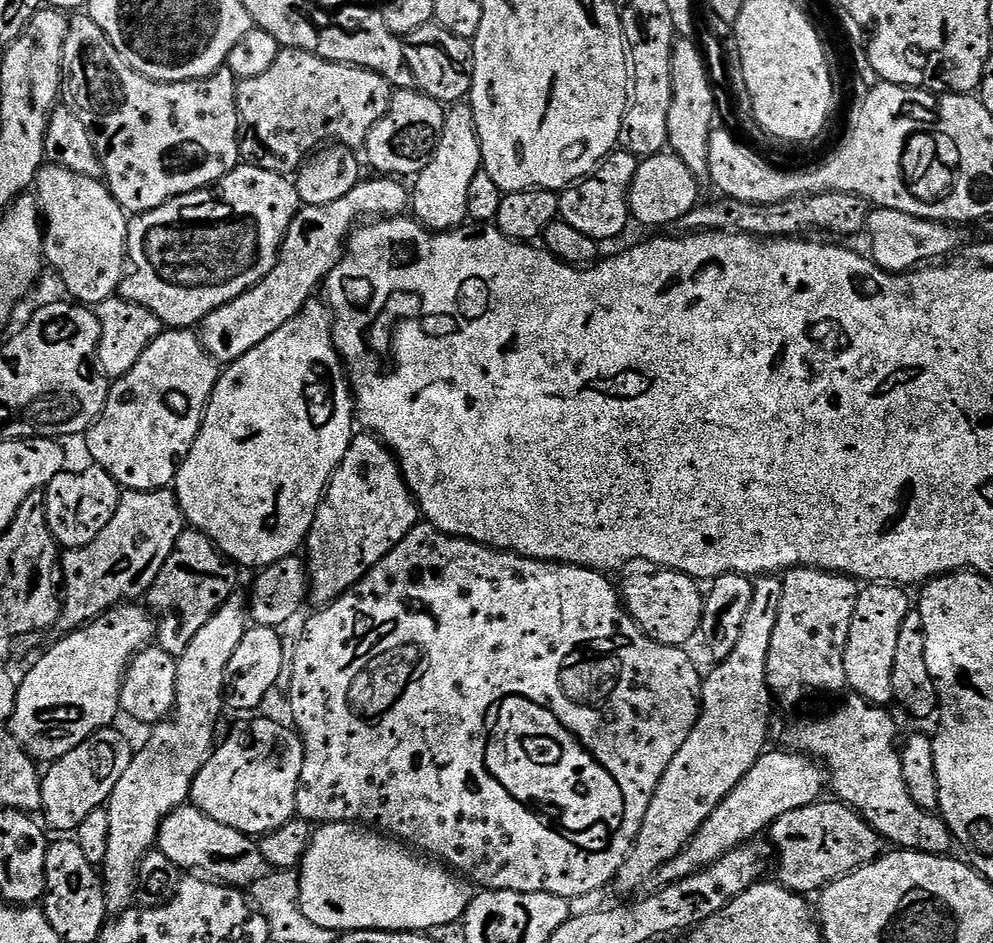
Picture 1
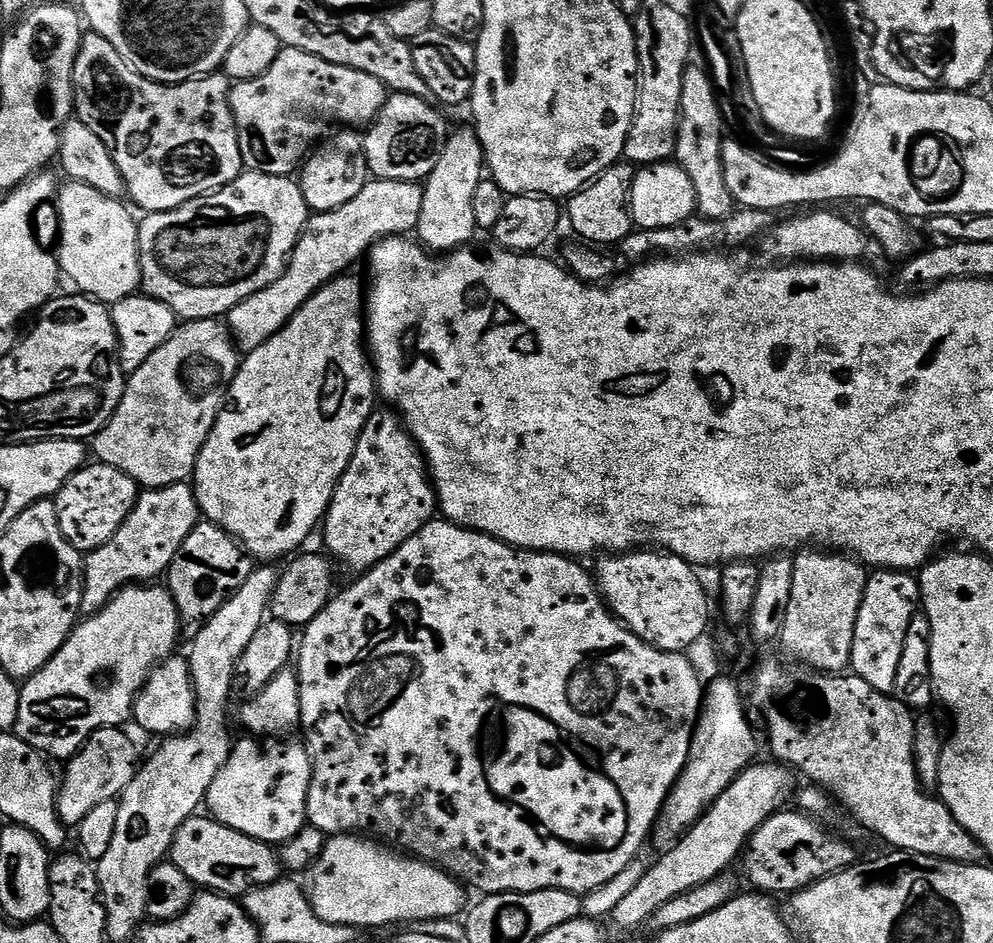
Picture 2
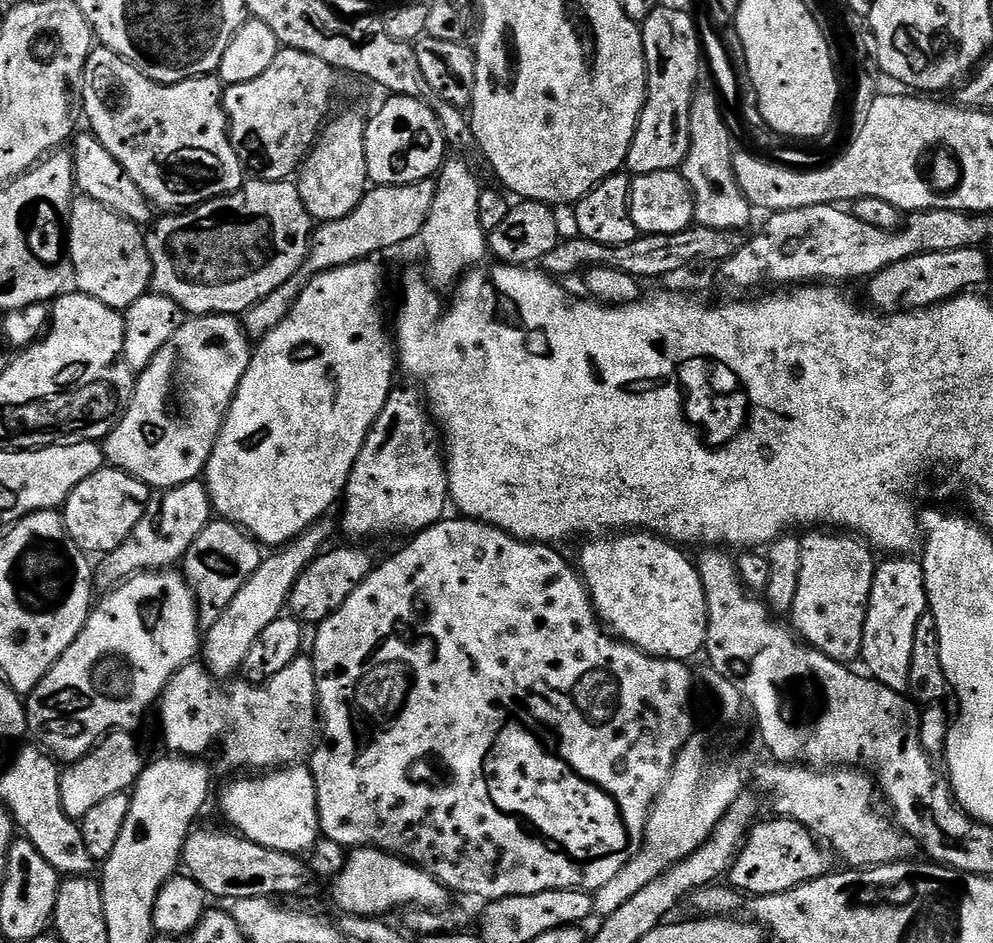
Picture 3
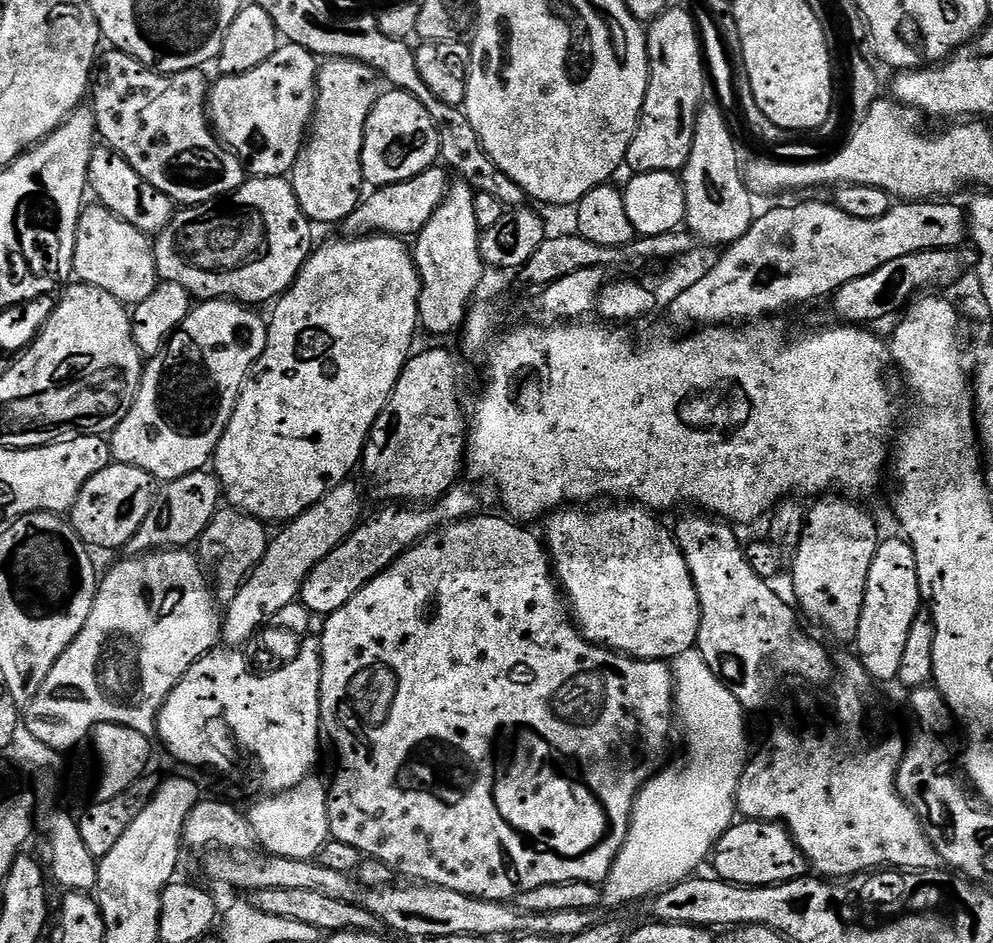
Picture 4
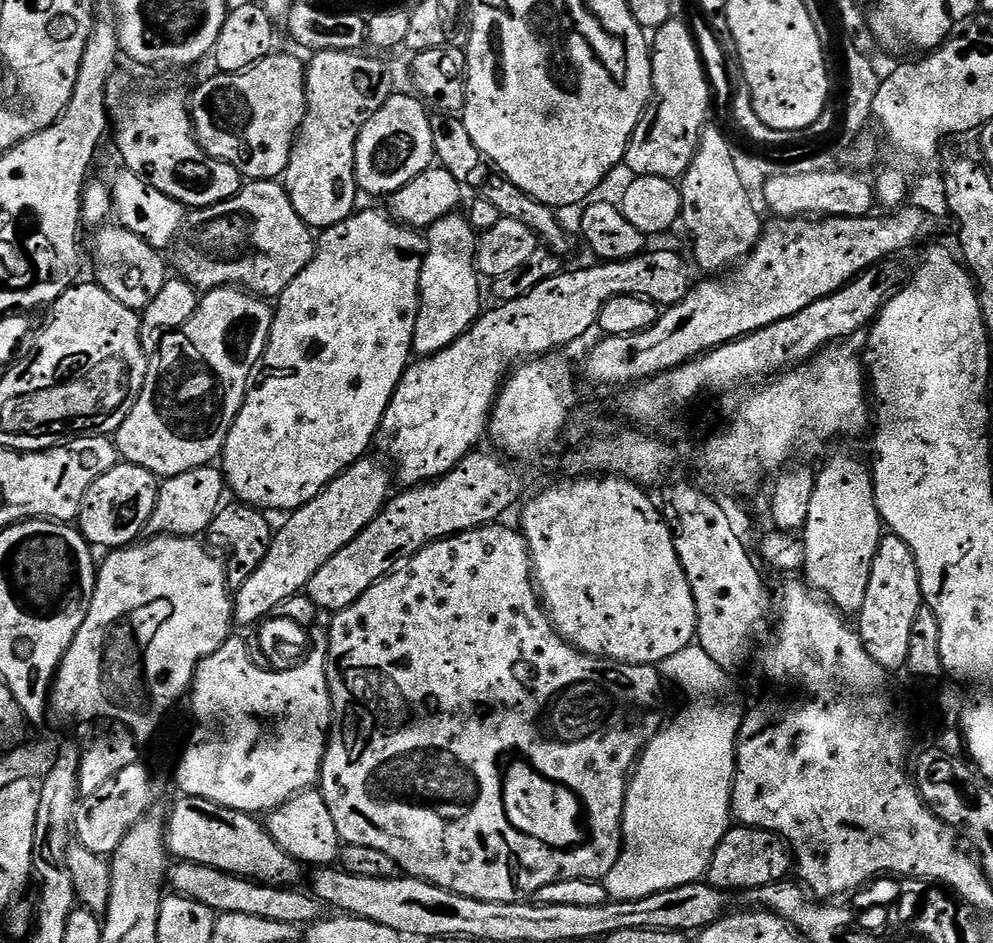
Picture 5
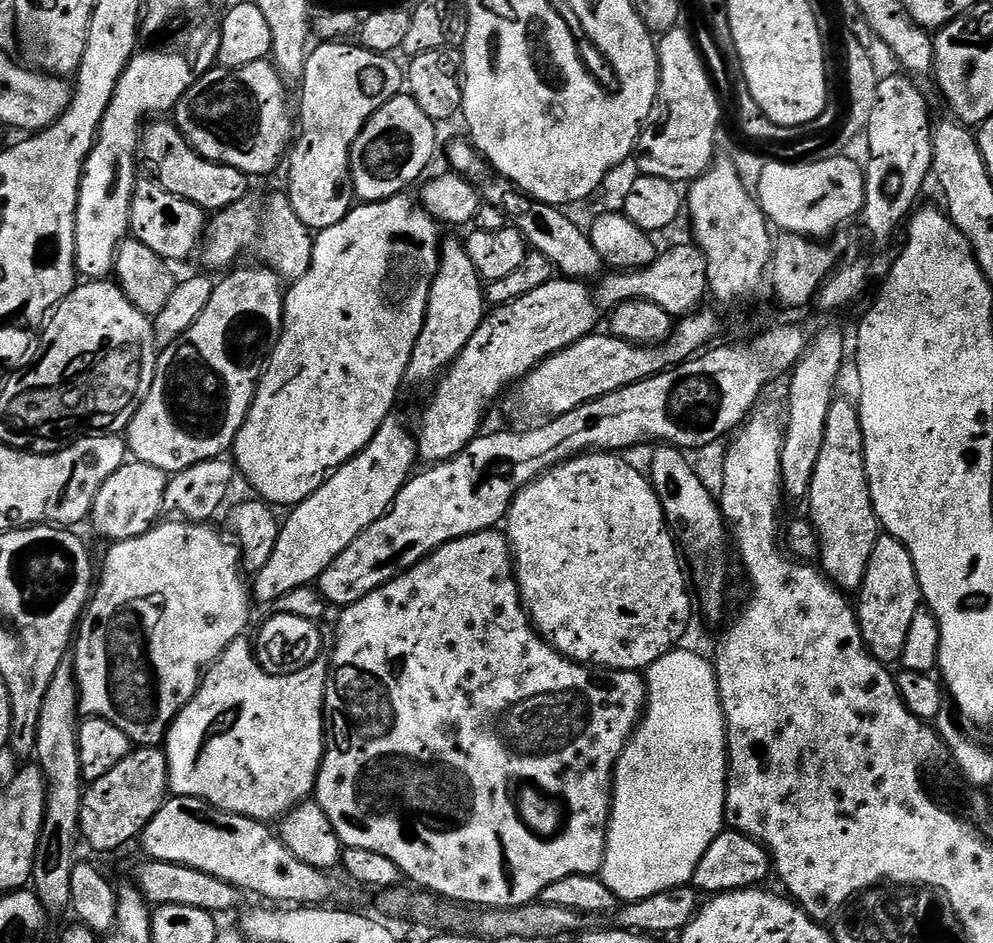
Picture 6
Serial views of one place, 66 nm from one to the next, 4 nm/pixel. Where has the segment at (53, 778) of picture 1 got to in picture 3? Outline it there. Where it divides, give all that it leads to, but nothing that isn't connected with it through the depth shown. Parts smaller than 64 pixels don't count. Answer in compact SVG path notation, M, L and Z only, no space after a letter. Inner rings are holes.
M110 732L81 760L69 763L61 771L62 810L66 810L71 820L79 822L90 810L94 810L94 806L98 806L98 802L102 802L102 798L128 792L135 785L136 779L146 767L146 760L140 757L136 738L130 732Z

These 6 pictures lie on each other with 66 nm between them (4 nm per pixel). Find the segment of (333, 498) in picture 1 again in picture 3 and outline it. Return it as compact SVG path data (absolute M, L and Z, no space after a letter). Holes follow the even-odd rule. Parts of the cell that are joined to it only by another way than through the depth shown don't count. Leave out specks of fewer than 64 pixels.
M393 387L386 406L382 406L378 418L366 434L366 442L354 462L342 497L344 517L341 518L340 524L348 536L372 536L394 530L415 534L445 519L444 507L447 509L450 504L446 460L443 455L436 456L431 436L434 424L421 393L417 389L416 392L412 388Z

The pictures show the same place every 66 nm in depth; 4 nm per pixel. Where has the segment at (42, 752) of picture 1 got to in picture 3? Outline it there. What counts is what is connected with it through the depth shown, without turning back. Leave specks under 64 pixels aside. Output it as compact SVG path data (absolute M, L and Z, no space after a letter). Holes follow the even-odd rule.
M179 571L138 572L115 585L109 592L112 593L101 604L99 601L89 611L88 621L78 638L74 638L54 667L26 696L28 732L36 735L41 740L39 743L60 762L81 760L110 732L119 730L135 733L148 707L151 704L153 707L163 695L164 687L172 675L182 666L193 663L202 648L196 597Z

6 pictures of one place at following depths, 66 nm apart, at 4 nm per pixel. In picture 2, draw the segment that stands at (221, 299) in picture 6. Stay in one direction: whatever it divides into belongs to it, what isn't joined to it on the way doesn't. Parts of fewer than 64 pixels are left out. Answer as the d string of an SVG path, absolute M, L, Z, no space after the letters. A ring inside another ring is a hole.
M219 319L189 320L181 323L176 331L173 332L172 337L162 346L158 346L158 350L154 350L154 354L150 354L150 358L146 358L146 362L142 362L142 366L138 366L138 370L127 377L124 393L122 394L122 402L118 406L118 410L114 410L108 425L97 436L92 437L90 441L90 448L92 447L96 451L95 459L106 466L114 466L114 470L122 470L122 474L129 476L135 484L144 490L149 488L165 488L171 484L185 483L196 471L198 454L202 450L204 443L208 440L208 435L214 426L216 416L225 403L228 385L236 377L236 372L240 369L241 359L241 353L238 351L227 327Z

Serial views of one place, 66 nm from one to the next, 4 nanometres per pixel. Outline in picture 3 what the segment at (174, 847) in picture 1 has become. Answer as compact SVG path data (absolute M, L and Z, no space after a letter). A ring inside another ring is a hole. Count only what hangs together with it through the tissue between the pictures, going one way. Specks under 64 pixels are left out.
M199 828L189 832L184 840L182 864L187 875L197 880L209 897L221 896L225 902L259 896L292 898L288 896L302 891L310 881L308 865L297 853L258 846L232 830L211 832Z

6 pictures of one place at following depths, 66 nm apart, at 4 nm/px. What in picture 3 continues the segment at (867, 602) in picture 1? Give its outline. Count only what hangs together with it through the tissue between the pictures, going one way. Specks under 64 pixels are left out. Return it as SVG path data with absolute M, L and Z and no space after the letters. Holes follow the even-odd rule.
M884 558L877 563L872 589L868 595L859 654L859 659L864 660L868 667L867 675L880 684L890 686L895 692L904 692L908 687L914 630L929 611L921 561L908 559L912 558Z

